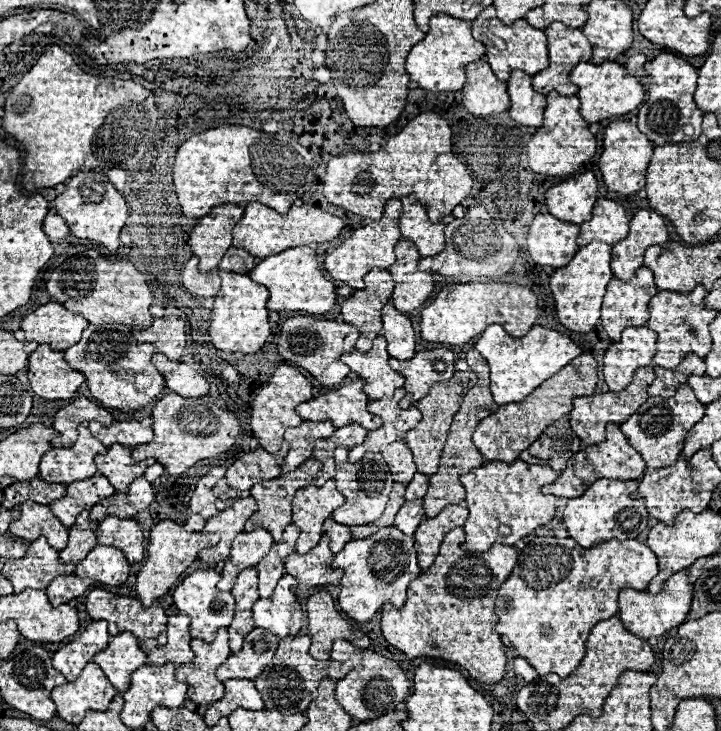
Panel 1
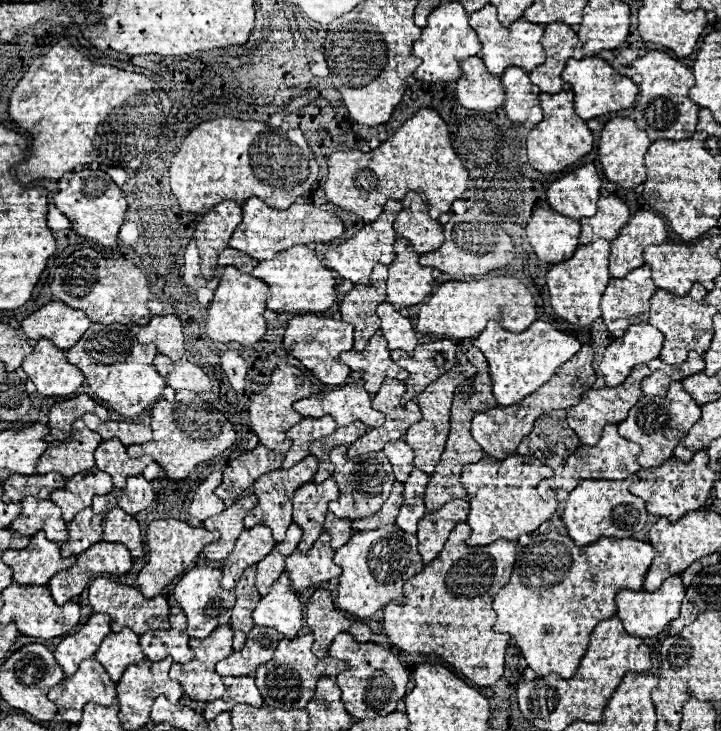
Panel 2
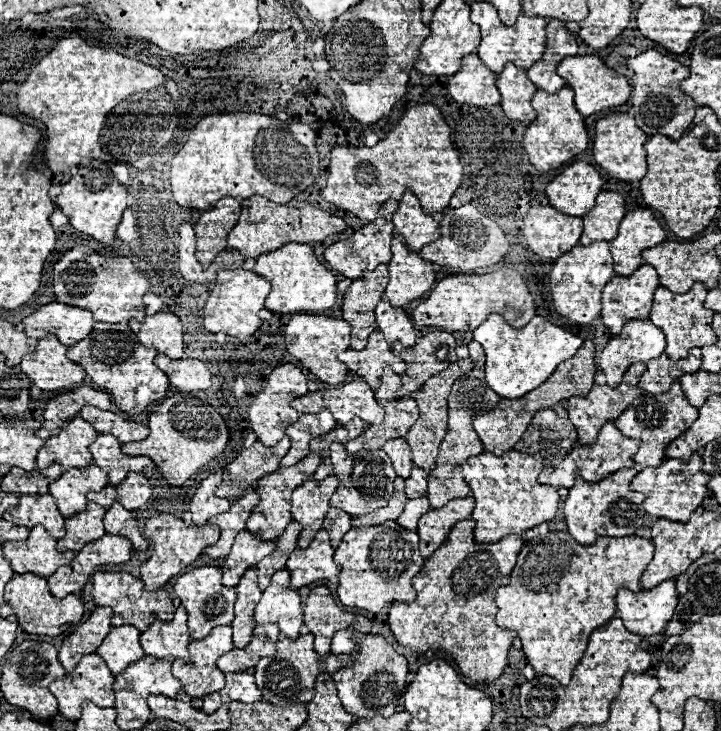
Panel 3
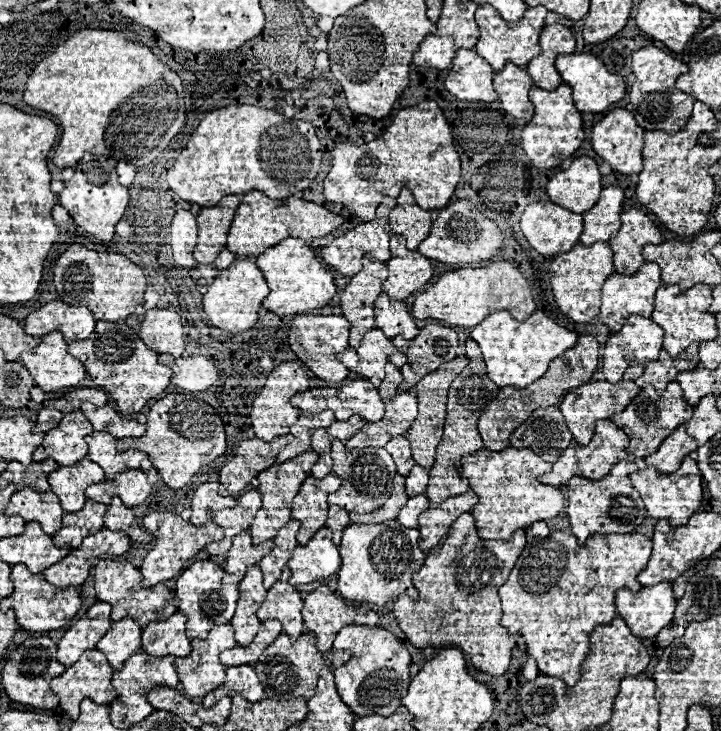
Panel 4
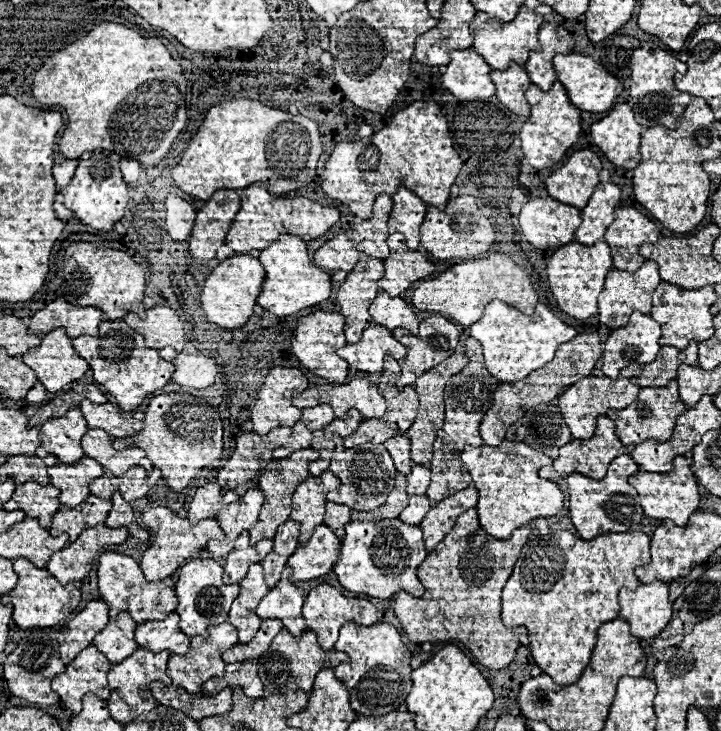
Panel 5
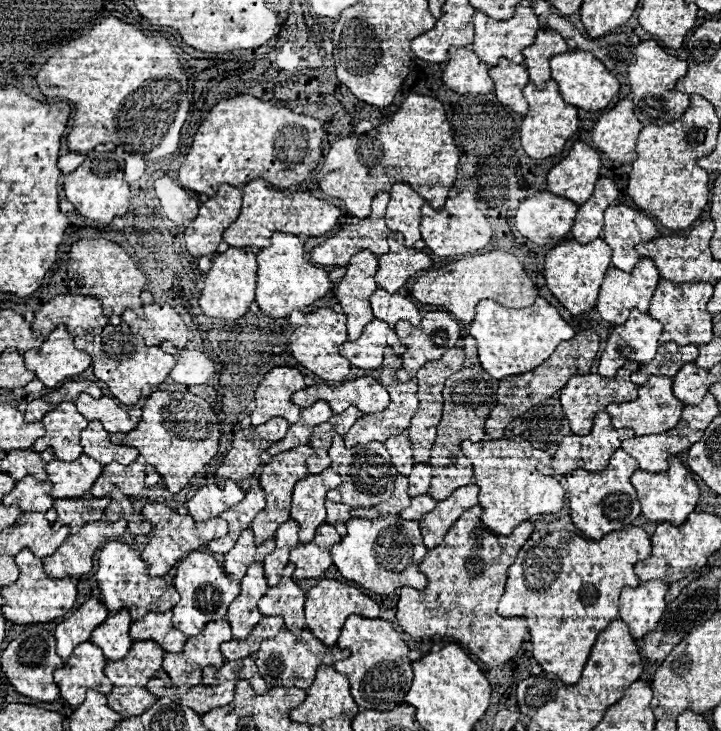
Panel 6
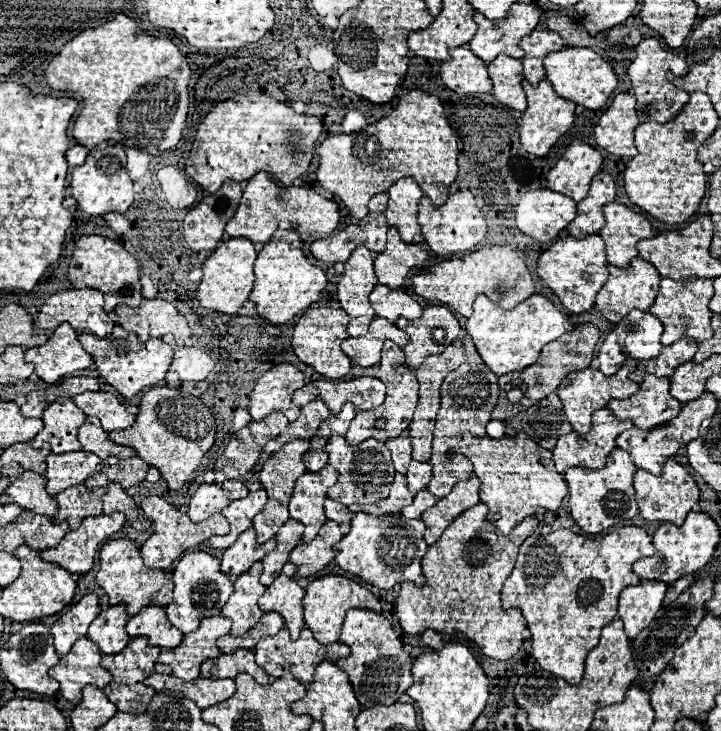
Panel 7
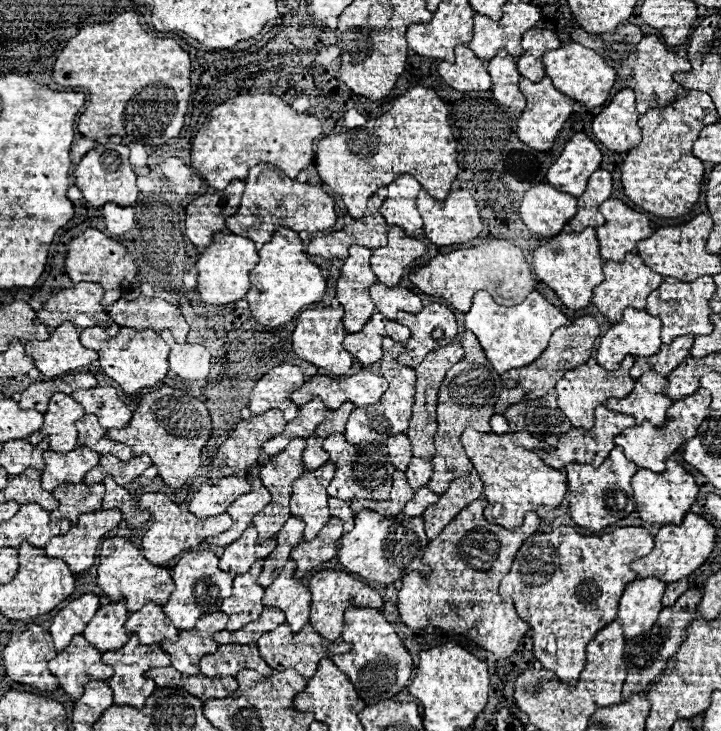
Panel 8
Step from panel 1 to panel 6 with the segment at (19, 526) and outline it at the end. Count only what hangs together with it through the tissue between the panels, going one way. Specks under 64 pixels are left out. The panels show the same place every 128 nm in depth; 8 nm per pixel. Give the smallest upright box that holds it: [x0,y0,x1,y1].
[2,476,56,522]

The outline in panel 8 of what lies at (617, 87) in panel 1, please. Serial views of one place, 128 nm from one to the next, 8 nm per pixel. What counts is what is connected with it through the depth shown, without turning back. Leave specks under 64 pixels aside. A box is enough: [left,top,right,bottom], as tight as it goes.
[542,42,616,108]

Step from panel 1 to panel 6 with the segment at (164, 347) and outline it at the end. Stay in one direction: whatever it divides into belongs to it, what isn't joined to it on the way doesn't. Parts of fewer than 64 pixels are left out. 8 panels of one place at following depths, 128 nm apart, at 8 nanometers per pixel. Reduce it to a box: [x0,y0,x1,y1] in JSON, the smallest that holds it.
[122,304,186,350]

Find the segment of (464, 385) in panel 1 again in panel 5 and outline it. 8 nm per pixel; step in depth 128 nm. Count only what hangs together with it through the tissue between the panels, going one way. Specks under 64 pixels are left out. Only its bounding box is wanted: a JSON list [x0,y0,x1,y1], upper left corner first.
[406,352,468,466]

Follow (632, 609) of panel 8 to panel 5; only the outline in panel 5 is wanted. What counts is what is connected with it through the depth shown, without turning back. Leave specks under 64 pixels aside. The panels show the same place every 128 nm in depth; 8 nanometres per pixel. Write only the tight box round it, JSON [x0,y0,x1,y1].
[620,582,672,638]

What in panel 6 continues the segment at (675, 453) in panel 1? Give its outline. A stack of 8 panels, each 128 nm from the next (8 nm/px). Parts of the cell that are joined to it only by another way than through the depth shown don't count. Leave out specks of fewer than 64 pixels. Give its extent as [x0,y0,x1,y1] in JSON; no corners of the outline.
[606,376,684,436]

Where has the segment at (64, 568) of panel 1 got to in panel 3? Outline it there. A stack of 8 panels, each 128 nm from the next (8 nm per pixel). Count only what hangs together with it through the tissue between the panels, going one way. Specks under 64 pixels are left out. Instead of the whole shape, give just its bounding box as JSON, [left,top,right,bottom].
[4,526,76,578]

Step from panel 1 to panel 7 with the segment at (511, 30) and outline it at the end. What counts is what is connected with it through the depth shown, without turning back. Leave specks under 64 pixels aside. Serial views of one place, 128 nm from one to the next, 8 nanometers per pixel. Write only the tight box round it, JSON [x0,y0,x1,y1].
[468,4,540,62]

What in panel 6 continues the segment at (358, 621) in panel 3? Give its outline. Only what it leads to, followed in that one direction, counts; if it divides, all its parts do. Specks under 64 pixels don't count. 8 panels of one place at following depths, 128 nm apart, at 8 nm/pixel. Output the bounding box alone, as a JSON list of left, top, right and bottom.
[304,580,380,646]

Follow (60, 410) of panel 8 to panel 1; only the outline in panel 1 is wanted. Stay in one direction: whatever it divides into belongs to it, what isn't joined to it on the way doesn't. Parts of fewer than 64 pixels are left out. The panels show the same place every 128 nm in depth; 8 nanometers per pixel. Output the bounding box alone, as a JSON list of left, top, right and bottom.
[40,426,106,484]

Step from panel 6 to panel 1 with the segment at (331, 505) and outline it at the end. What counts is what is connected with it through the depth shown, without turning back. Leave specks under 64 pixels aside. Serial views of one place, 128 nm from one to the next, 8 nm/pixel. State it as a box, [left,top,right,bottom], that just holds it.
[322,518,352,554]

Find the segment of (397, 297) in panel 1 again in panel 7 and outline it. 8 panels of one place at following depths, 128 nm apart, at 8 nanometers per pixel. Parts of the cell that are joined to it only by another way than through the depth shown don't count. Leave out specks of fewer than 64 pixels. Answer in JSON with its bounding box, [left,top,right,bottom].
[374,228,428,290]

